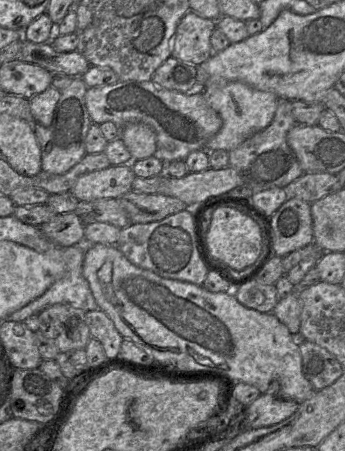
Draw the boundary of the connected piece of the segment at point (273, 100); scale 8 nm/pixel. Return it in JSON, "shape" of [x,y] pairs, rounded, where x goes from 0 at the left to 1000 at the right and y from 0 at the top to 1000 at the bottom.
{"shape":[[[701,182],[597,184],[586,208],[609,237],[643,264],[641,286],[597,317],[591,333],[603,337],[626,333],[664,337],[730,299],[765,288],[794,262],[806,224],[806,215],[794,206],[736,197]]]}

